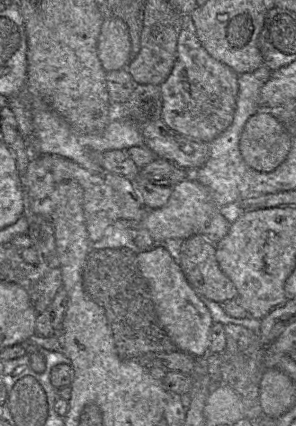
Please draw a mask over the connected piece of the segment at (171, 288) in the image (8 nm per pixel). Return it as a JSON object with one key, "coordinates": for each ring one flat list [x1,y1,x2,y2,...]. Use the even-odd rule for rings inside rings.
{"coordinates":[[162,246,137,255,139,270,146,280,159,322,178,350,193,357,209,352,210,332,214,323,209,309,185,278,180,266]]}

